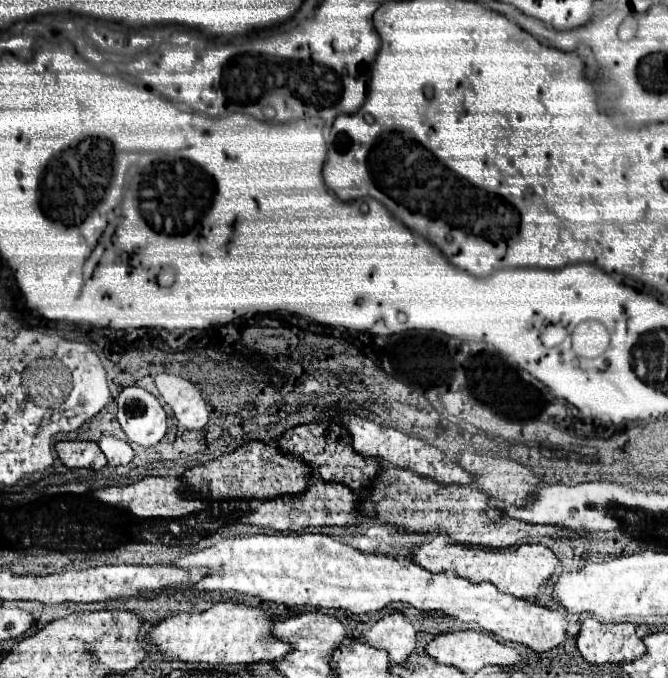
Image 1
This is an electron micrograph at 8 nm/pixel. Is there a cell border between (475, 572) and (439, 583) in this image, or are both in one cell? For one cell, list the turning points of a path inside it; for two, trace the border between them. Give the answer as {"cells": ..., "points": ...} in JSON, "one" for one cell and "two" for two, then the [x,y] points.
{"cells":"two","points":[[412,560],[422,566],[423,569],[436,574],[451,572],[474,584],[491,582],[500,592],[505,592],[516,598],[528,601]]}

